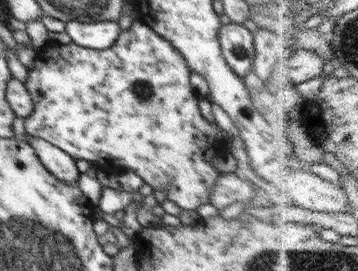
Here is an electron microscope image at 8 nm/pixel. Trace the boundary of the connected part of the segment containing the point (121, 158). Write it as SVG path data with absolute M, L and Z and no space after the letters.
M135 20L129 29L122 30L120 34L121 36L112 44L99 46L97 49L85 48L75 43L66 45L49 43L38 52L34 67L28 70L27 79L23 82L34 104L32 114L25 118L25 132L28 135L49 141L49 143L57 146L57 148L60 148L75 160L87 160L92 164L103 160L103 162L111 162L111 164L123 166L125 170L135 172L154 190L165 190L167 198L185 210L196 210L201 204L209 204L211 190L213 190L213 186L215 186L215 182L217 182L217 178L220 175L215 163L211 162L215 158L223 158L226 144L217 135L217 127L201 114L197 93L189 83L189 75L192 70L187 66L187 61L183 59L181 52L177 51L169 43L169 40L159 36L157 32L149 28L149 25Z

